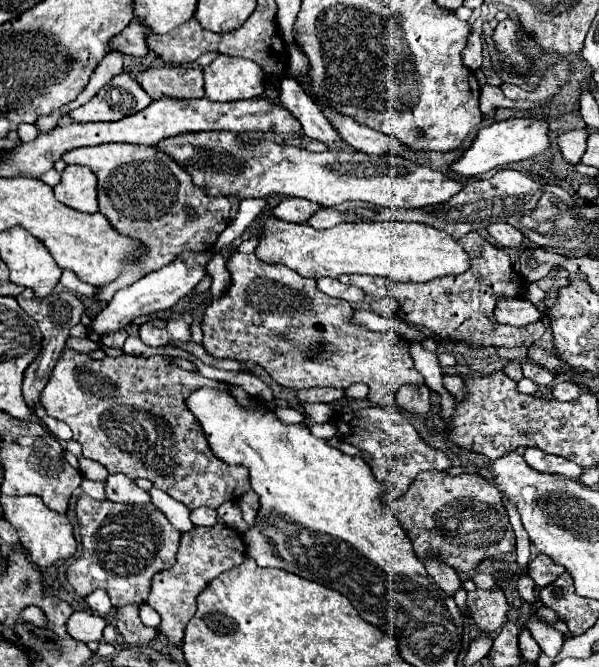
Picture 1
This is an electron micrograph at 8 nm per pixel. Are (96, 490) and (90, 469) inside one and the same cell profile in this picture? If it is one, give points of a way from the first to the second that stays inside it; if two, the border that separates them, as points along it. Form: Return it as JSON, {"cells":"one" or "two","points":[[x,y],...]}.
{"cells":"two","points":[[83,478],[87,478],[96,482],[105,483]]}

